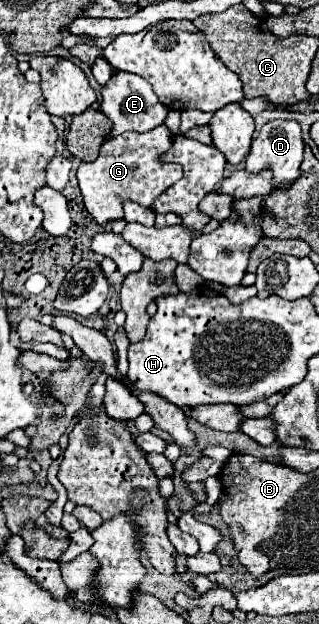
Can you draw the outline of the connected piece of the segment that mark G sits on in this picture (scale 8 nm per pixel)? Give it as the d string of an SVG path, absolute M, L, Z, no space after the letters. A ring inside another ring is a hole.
M165 125L155 127L149 133L125 133L111 137L103 143L101 153L91 163L81 163L77 169L79 189L89 215L99 223L107 223L123 217L123 201L135 201L143 207L151 207L153 201L181 179L183 171L179 163L165 163L161 157L173 145L173 135Z

